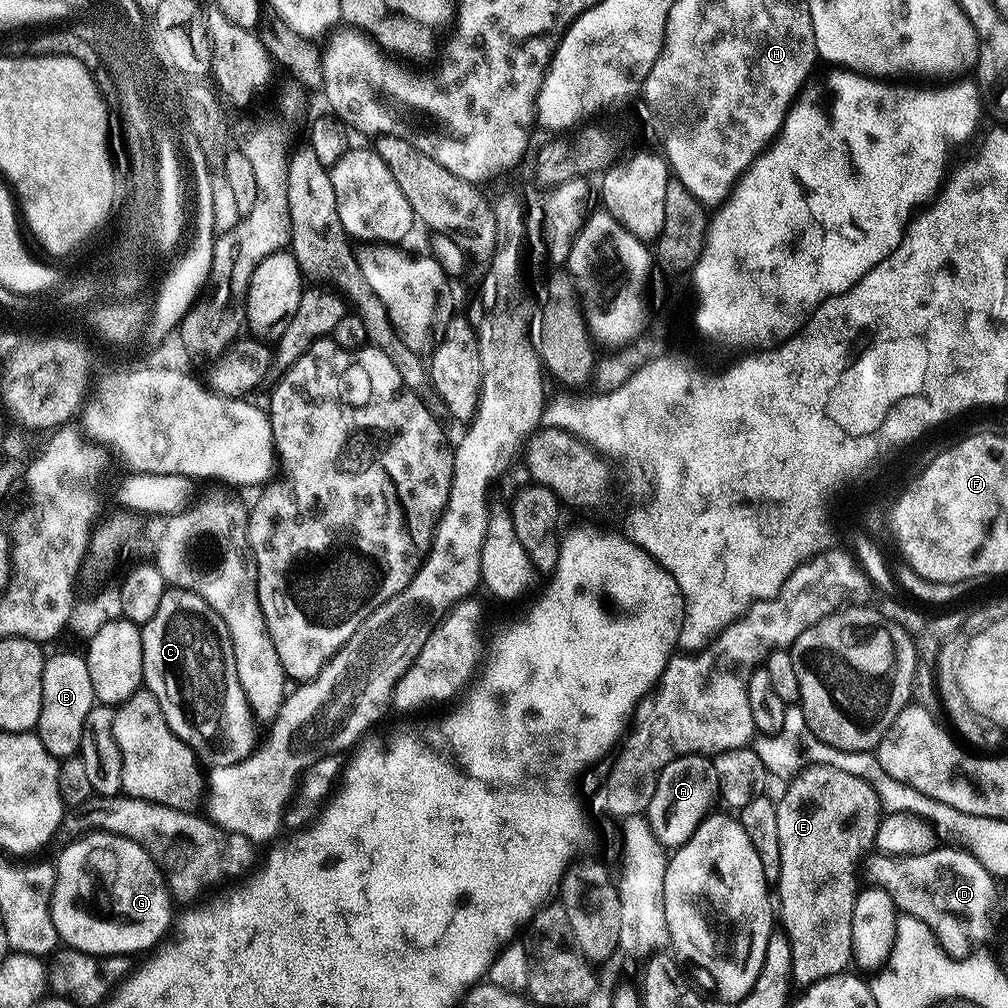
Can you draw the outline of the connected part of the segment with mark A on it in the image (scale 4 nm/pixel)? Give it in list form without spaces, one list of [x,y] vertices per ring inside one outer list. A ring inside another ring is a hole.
[[[704,754],[679,756],[667,764],[656,777],[656,789],[646,813],[657,840],[668,850],[681,848],[713,811],[712,803],[717,803],[719,794],[718,770],[714,770],[714,759]]]

